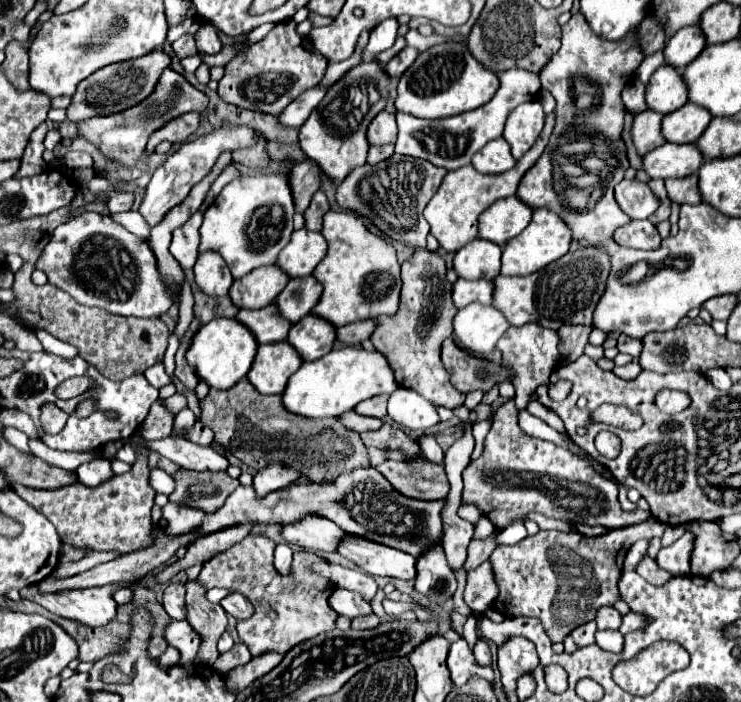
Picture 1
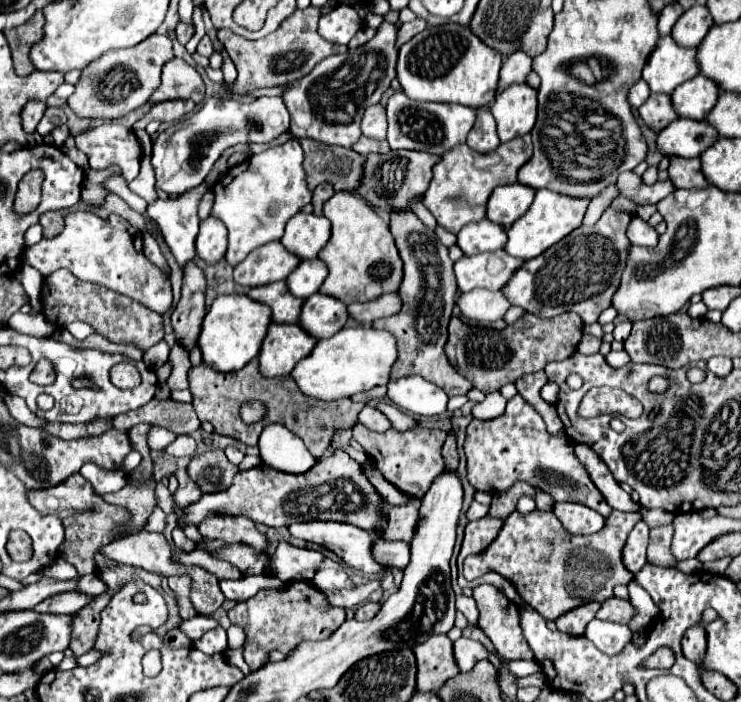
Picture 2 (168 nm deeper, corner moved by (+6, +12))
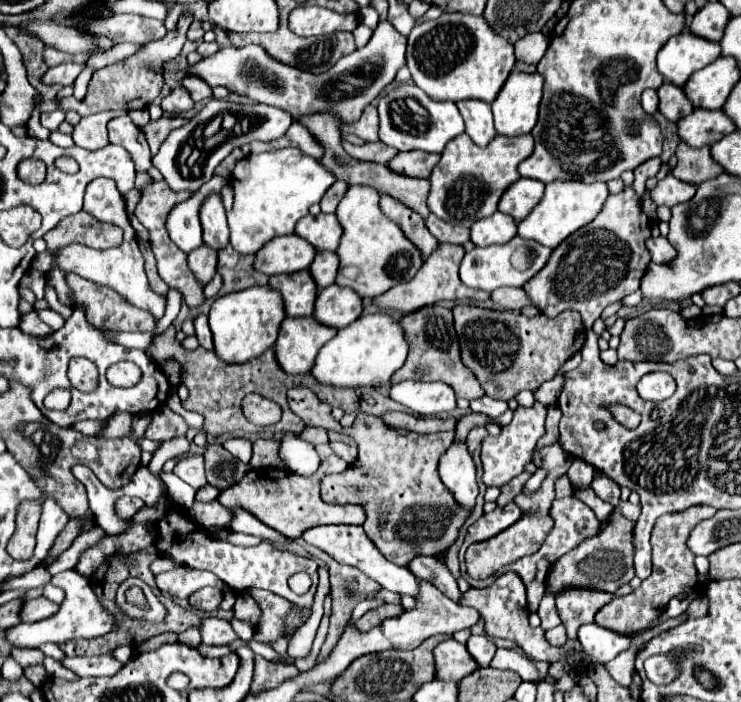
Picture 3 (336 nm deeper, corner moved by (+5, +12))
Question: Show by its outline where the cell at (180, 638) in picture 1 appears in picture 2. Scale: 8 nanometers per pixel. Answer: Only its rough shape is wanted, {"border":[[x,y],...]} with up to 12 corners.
{"border":[[211,616],[185,620],[181,624],[191,640],[199,640],[205,632],[219,626]]}

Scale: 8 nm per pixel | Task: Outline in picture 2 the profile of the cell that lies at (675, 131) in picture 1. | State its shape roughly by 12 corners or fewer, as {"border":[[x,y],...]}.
{"border":[[703,76],[683,82],[671,94],[675,112],[705,120],[719,88]]}

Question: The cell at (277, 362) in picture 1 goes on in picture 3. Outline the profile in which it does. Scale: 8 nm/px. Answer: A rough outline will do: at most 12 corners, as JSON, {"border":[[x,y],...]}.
{"border":[[284,318],[274,344],[286,374],[306,374],[334,338],[314,318]]}

